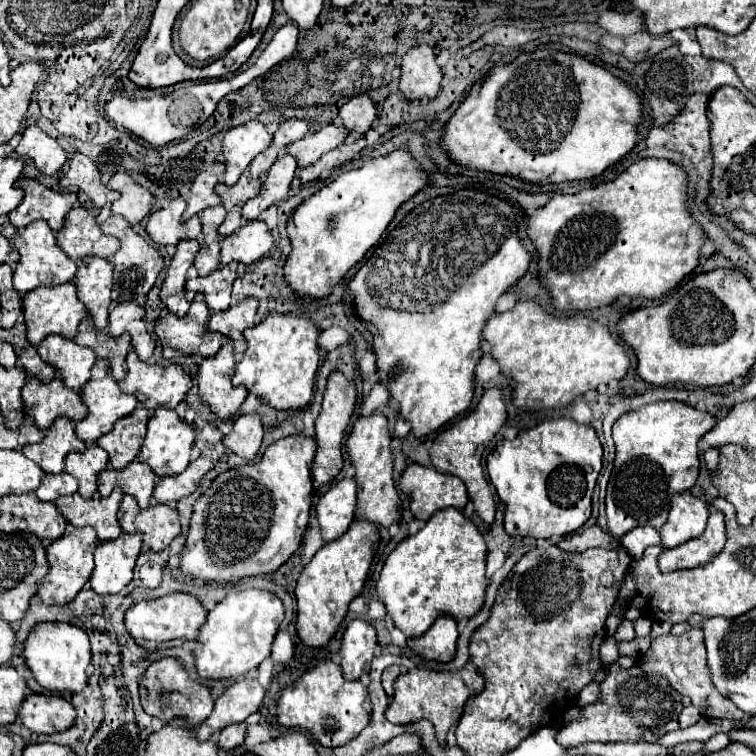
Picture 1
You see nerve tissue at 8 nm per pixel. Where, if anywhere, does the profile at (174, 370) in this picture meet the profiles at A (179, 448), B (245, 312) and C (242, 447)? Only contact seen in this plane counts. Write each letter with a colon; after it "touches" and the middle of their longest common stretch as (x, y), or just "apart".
A: touches (162, 407)
B: apart
C: apart

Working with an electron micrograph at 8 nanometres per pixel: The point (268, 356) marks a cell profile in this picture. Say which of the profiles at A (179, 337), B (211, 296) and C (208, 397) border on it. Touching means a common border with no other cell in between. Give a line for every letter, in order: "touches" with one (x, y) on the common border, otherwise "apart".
A: apart
B: apart
C: touches (238, 385)

